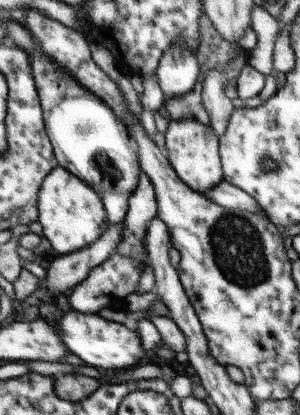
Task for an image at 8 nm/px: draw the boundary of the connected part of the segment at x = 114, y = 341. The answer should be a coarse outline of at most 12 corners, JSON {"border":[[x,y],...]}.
{"border":[[65,306],[57,334],[73,360],[125,371],[147,355],[138,332]]}

